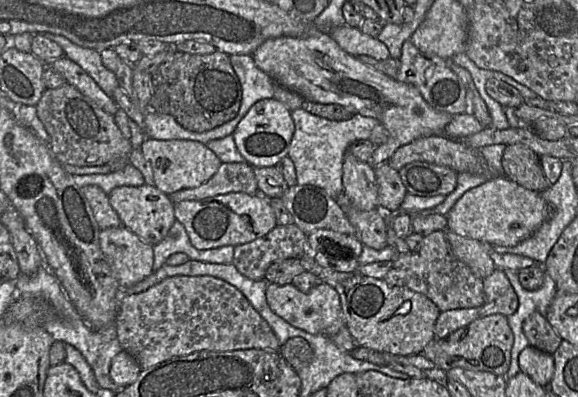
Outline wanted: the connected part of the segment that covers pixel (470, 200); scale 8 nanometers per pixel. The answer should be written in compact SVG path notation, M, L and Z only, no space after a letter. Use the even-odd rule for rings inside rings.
M495 176L464 193L446 215L447 230L491 246L515 246L530 237L550 216L539 192L520 186L506 176Z

